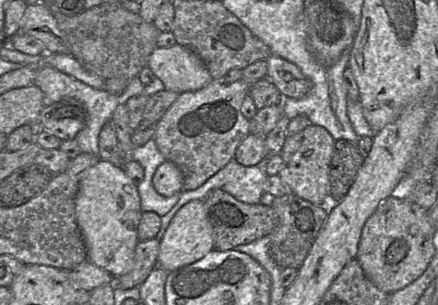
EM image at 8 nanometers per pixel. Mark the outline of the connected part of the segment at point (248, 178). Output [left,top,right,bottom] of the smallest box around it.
[157,158,268,241]

